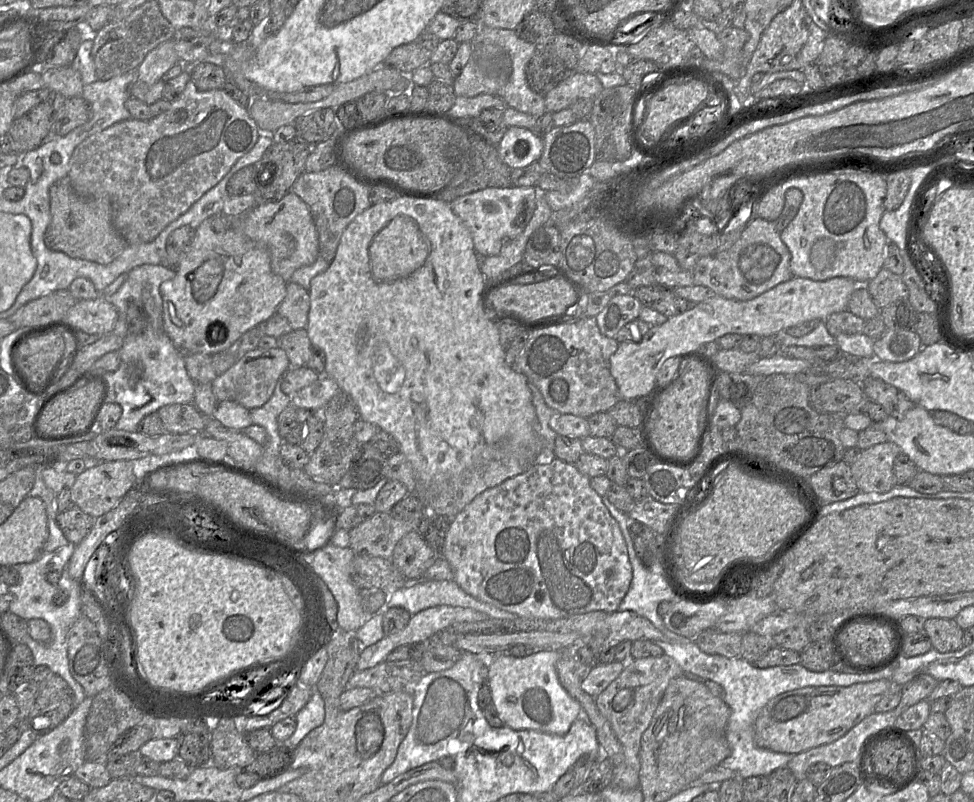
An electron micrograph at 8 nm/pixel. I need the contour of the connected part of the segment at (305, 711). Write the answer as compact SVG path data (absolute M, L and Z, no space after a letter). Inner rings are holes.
M312 689L312 695L306 705L294 716L296 730L283 743L279 743L289 750L295 750L301 740L313 729L322 725L325 719L324 700L320 693Z

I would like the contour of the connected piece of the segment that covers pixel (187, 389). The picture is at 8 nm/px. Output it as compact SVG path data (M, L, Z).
M145 264L145 265L141 265L139 267L136 267L134 269L132 269L129 273L128 273L128 278L126 279L126 281L124 282L124 284L121 286L121 288L113 295L109 296L109 297L105 297L107 299L108 302L110 302L116 309L118 312L118 320L117 323L112 331L112 333L122 337L123 339L123 345L120 348L119 355L120 355L120 366L119 368L114 371L114 372L108 372L106 374L103 374L100 378L101 380L101 384L103 386L103 390L105 392L105 400L107 403L116 403L119 404L122 408L122 415L119 419L119 421L117 422L115 429L117 430L125 430L128 432L137 432L138 430L138 425L139 423L149 414L158 412L160 410L160 408L167 406L167 405L172 405L172 404L192 404L194 402L194 394L195 394L195 388L196 388L196 383L193 381L193 379L189 376L186 366L185 366L185 359L184 359L184 354L182 352L180 352L179 350L177 350L172 342L172 340L169 338L169 336L167 335L167 333L165 332L164 329L164 320L163 320L163 327L154 327L151 318L149 317L149 315L147 314L144 304L142 302L142 291L144 288L149 289L151 292L151 295L154 299L155 304L158 307L162 307L162 296L160 293L160 286L163 282L167 281L167 280L171 280L175 277L176 272L172 269L168 269L167 267L157 264Z

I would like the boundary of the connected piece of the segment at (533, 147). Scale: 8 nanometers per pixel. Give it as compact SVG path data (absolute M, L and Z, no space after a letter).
M508 127L496 146L502 161L511 169L538 162L544 149L542 136L523 127Z

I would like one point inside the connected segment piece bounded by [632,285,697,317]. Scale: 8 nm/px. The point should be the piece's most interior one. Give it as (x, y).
(662, 299)

